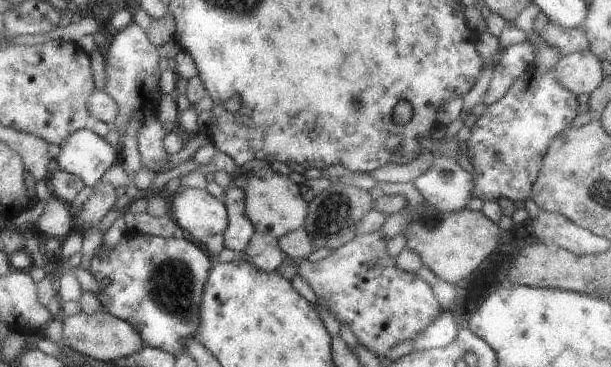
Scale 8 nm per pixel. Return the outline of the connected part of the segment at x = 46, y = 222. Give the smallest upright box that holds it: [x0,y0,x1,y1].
[36,196,73,239]

